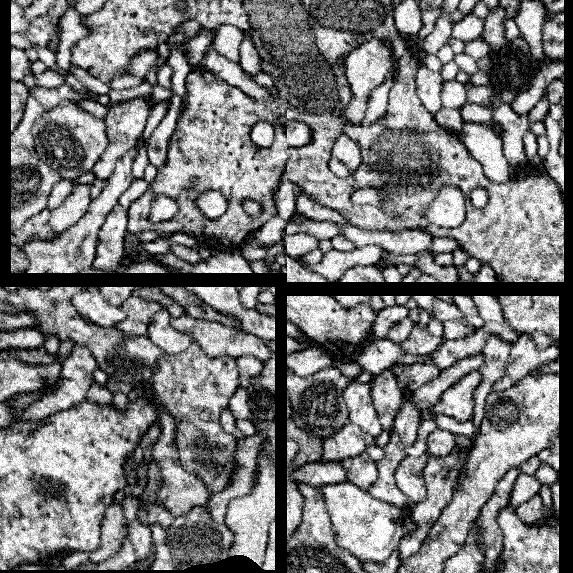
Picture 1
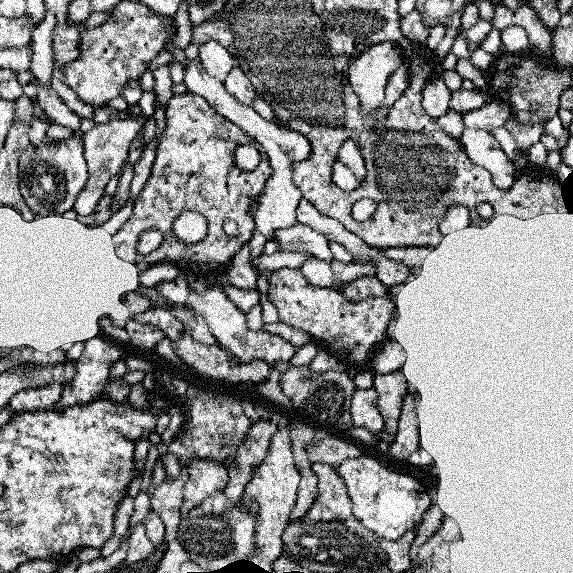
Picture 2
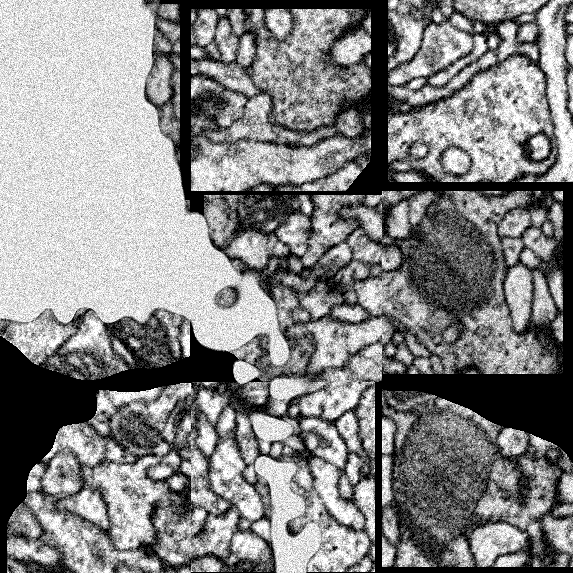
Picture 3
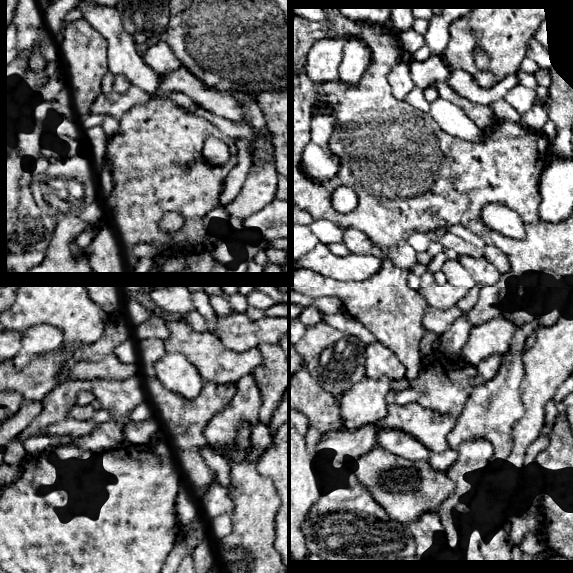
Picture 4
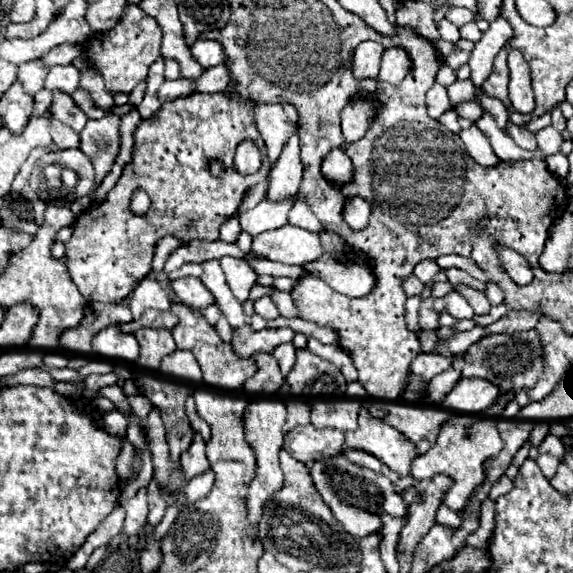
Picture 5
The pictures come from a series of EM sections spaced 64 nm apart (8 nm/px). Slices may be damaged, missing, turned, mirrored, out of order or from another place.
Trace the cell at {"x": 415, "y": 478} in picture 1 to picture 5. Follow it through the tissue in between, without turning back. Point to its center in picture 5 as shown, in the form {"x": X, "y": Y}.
{"x": 374, "y": 436}

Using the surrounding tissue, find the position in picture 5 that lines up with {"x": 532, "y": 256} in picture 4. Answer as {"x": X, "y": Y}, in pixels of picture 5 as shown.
{"x": 531, "y": 301}

